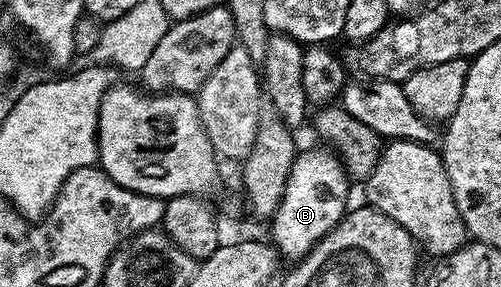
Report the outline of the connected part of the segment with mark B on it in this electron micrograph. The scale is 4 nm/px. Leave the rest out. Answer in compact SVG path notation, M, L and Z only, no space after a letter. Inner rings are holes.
M302 150L293 160L281 204L271 220L271 242L284 258L286 255L287 258L293 259L289 261L304 259L306 253L345 216L350 206L351 180L345 174L340 159L332 150L320 150Z

